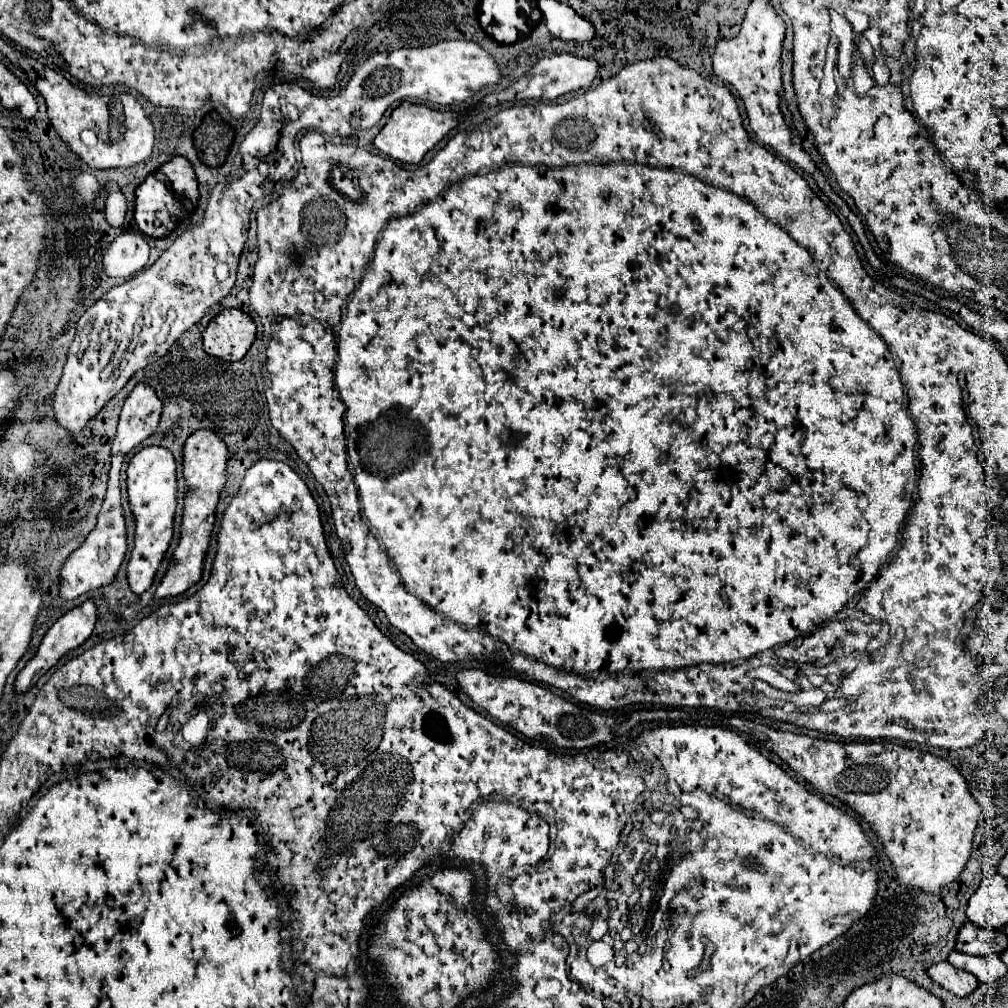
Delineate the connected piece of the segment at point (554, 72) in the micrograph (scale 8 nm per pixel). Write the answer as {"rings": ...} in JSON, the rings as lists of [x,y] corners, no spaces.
{"rings":[[[556,54],[550,58],[542,58],[524,78],[514,82],[508,90],[494,94],[498,102],[514,102],[514,100],[554,100],[562,94],[574,92],[574,90],[586,90],[592,86],[594,78],[598,76],[600,64],[594,58],[578,58],[572,54]]]}

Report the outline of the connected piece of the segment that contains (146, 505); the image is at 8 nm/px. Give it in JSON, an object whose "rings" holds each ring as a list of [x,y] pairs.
{"rings":[[[148,446],[136,452],[128,464],[128,502],[136,520],[134,548],[128,560],[128,584],[130,590],[142,594],[150,588],[154,574],[164,558],[164,552],[170,546],[174,530],[174,512],[176,512],[176,462],[170,450],[162,446]]]}

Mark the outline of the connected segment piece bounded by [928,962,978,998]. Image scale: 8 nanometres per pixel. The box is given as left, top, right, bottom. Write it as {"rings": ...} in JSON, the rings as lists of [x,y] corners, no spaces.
{"rings":[[[940,962],[940,964],[934,964],[930,970],[928,970],[928,976],[932,978],[932,982],[940,984],[944,990],[956,994],[956,996],[968,996],[976,986],[978,986],[978,980],[976,976],[972,976],[970,972],[964,972],[964,970],[958,970],[958,968],[952,968],[948,962]]]}

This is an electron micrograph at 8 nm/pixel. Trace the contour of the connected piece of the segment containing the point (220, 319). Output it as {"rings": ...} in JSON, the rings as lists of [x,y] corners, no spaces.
{"rings":[[[222,310],[210,320],[202,334],[204,352],[226,362],[238,362],[252,346],[256,338],[256,324],[252,318],[238,310]]]}

